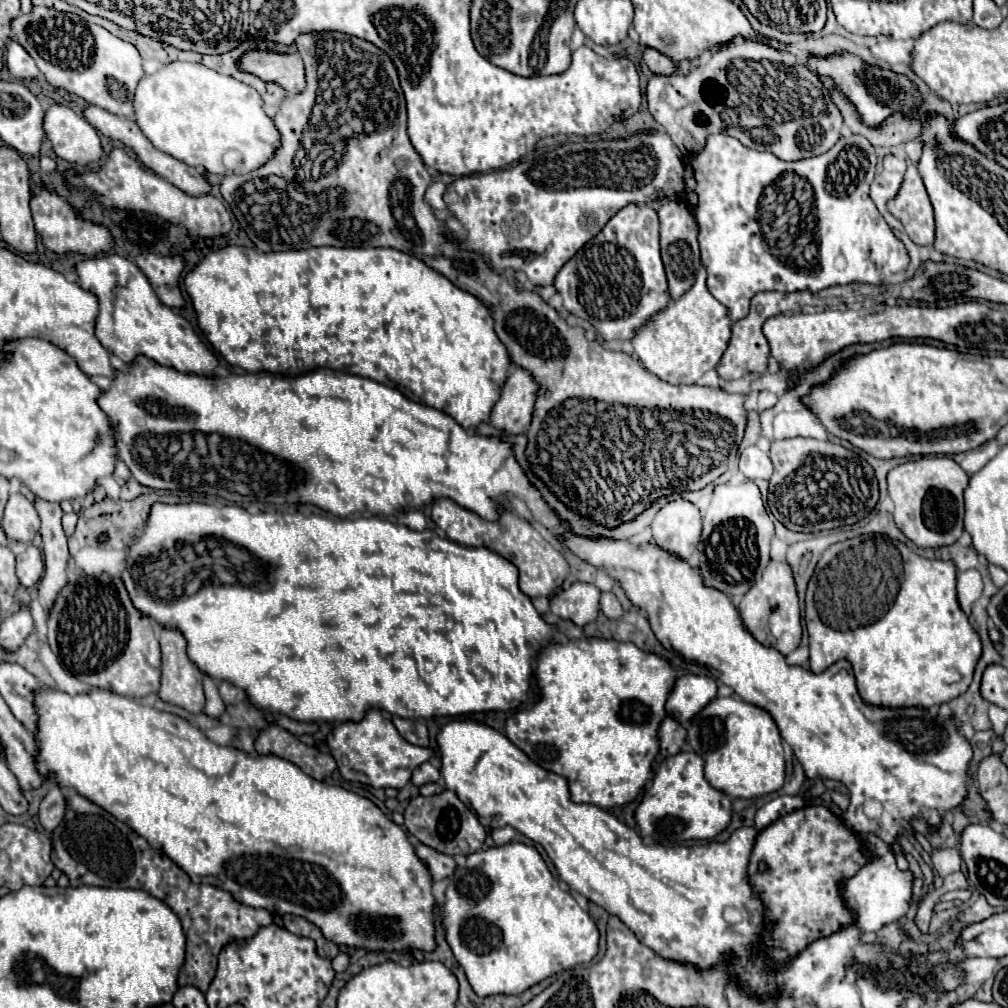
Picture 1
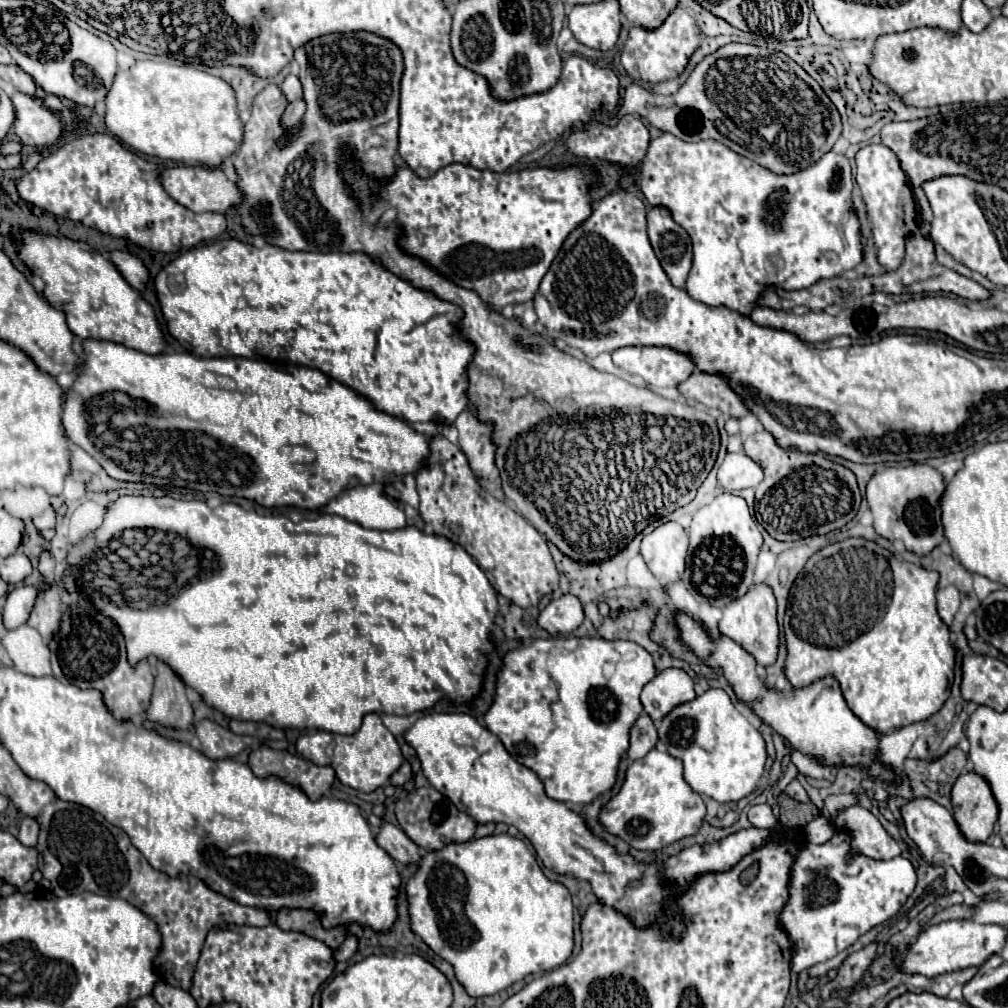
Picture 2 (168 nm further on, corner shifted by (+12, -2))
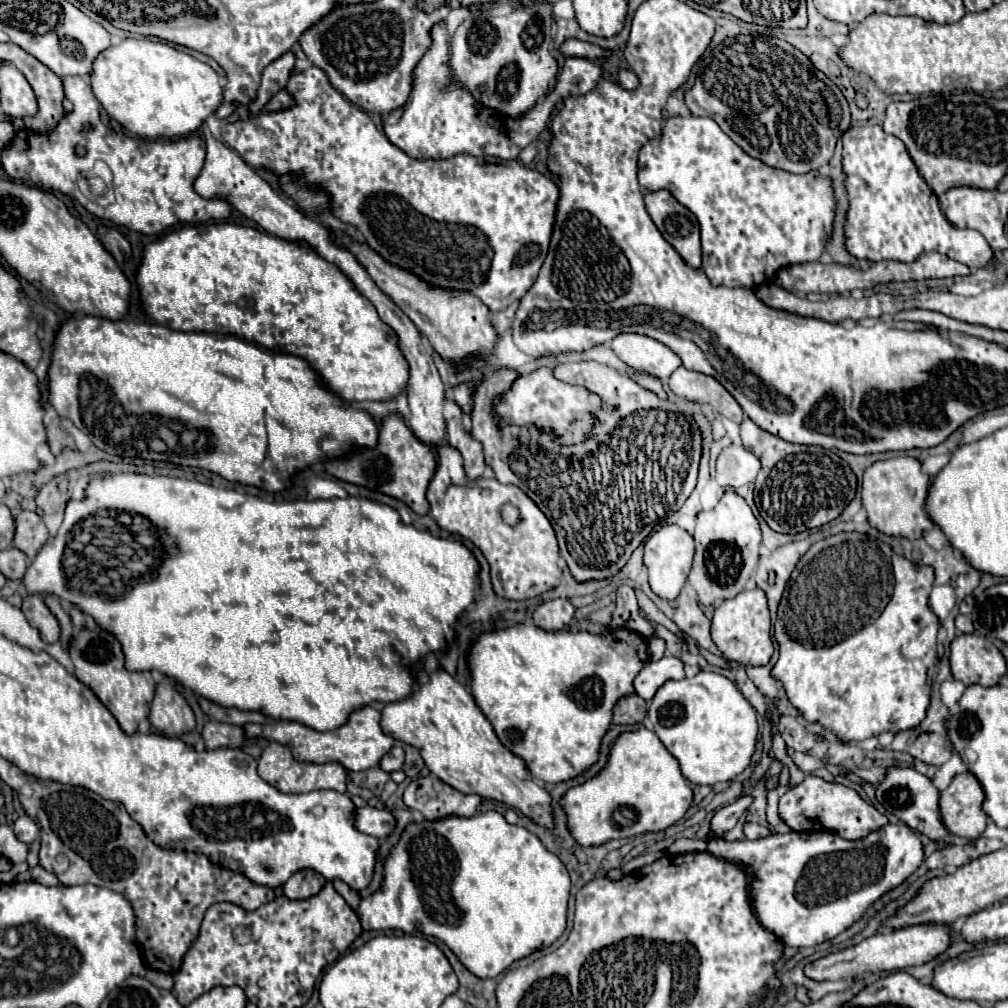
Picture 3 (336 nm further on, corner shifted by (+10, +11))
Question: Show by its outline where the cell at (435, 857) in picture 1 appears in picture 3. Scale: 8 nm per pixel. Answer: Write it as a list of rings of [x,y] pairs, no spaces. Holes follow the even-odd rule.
[[[362,807],[354,811],[354,817],[356,817],[356,827],[362,833],[368,833],[378,839],[390,837],[396,827],[394,815],[384,807]]]

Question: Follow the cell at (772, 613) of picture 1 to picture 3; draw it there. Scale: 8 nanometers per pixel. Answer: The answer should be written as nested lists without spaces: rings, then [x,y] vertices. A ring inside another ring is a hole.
[[[758,587],[750,591],[746,589],[738,593],[734,599],[728,599],[720,607],[716,607],[712,619],[712,639],[726,659],[734,659],[740,663],[750,661],[752,665],[766,665],[774,653],[770,627],[772,623],[770,623],[766,593],[762,593],[762,589]]]

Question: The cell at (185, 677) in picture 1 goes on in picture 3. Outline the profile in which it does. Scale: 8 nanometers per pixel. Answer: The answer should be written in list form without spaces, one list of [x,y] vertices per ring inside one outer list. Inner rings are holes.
[[[164,677],[156,687],[156,695],[150,707],[150,723],[168,737],[188,733],[196,727],[194,711],[168,677]]]

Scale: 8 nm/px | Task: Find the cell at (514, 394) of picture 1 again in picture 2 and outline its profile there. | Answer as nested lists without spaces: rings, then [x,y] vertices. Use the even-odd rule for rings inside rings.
[[[468,406],[452,424],[458,430],[458,446],[466,454],[470,468],[478,478],[490,476],[494,466],[496,444],[492,442],[492,426],[476,418],[476,410]]]

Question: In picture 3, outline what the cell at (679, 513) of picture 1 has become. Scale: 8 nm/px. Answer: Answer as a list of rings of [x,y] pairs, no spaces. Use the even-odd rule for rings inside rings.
[[[676,523],[660,525],[656,531],[652,531],[644,545],[644,565],[648,567],[652,591],[664,599],[678,597],[682,585],[686,583],[686,577],[688,577],[688,571],[692,565],[692,557],[694,557],[694,541],[692,541],[690,533],[684,531],[682,527],[678,527]]]

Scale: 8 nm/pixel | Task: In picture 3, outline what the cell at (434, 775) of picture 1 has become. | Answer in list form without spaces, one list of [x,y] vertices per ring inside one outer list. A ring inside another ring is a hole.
[[[392,747],[380,761],[380,767],[386,771],[386,773],[392,773],[392,771],[398,771],[402,769],[404,765],[404,749],[402,747]]]

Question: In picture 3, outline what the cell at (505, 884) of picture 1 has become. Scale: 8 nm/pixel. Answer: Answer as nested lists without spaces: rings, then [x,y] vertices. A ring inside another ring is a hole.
[[[496,811],[476,817],[446,817],[442,821],[414,821],[408,825],[384,865],[384,887],[360,901],[358,917],[364,931],[400,929],[412,935],[434,935],[480,979],[494,979],[514,961],[536,949],[550,947],[566,931],[570,877],[562,861],[546,851],[536,835],[510,825]]]

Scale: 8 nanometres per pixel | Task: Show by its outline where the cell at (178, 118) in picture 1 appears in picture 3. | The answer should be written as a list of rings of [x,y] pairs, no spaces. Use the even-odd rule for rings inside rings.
[[[126,39],[100,53],[92,69],[92,91],[112,119],[146,139],[194,135],[224,101],[220,77],[210,65],[150,39]]]

